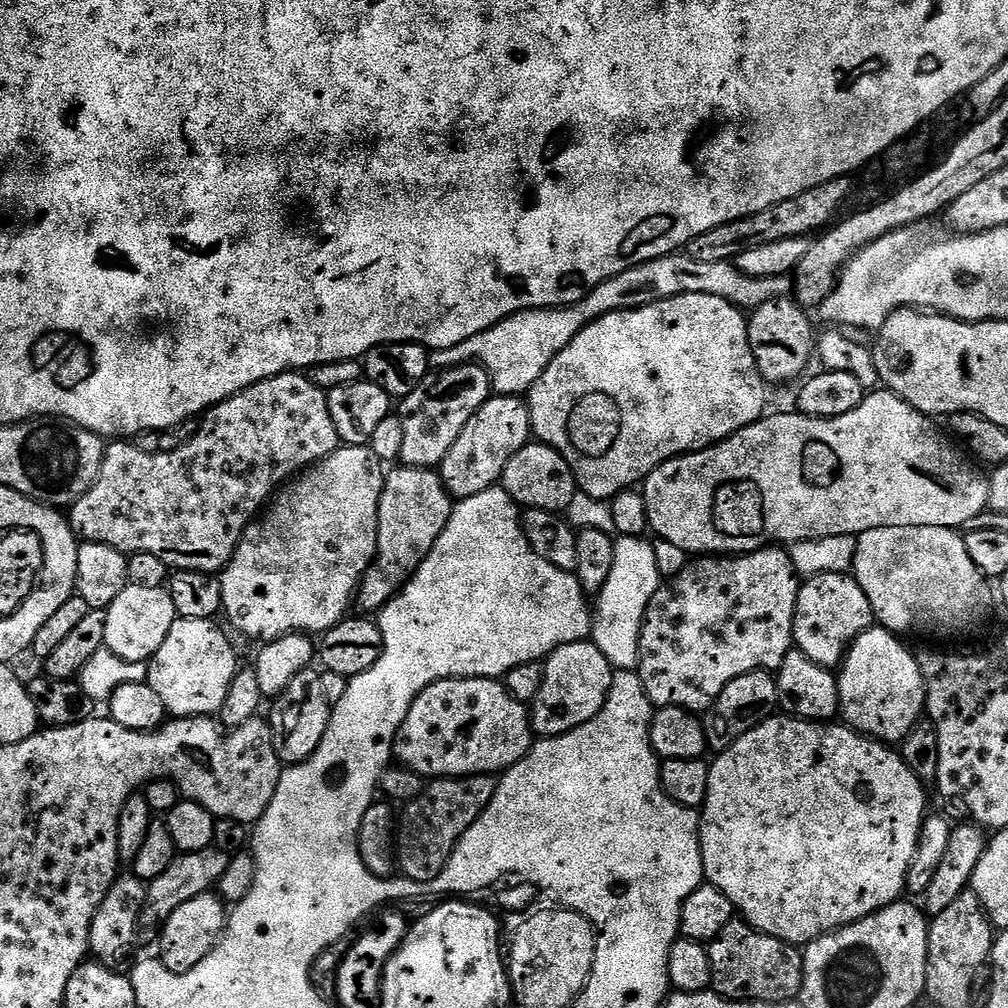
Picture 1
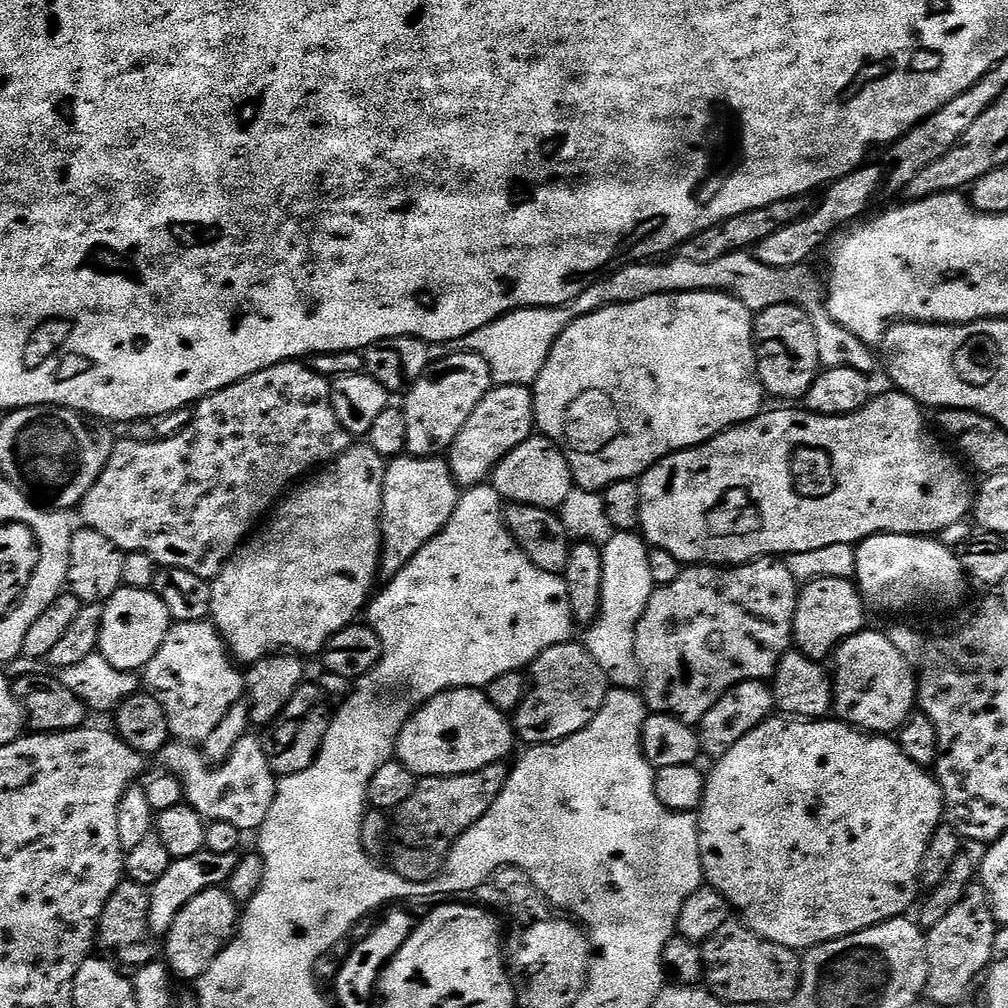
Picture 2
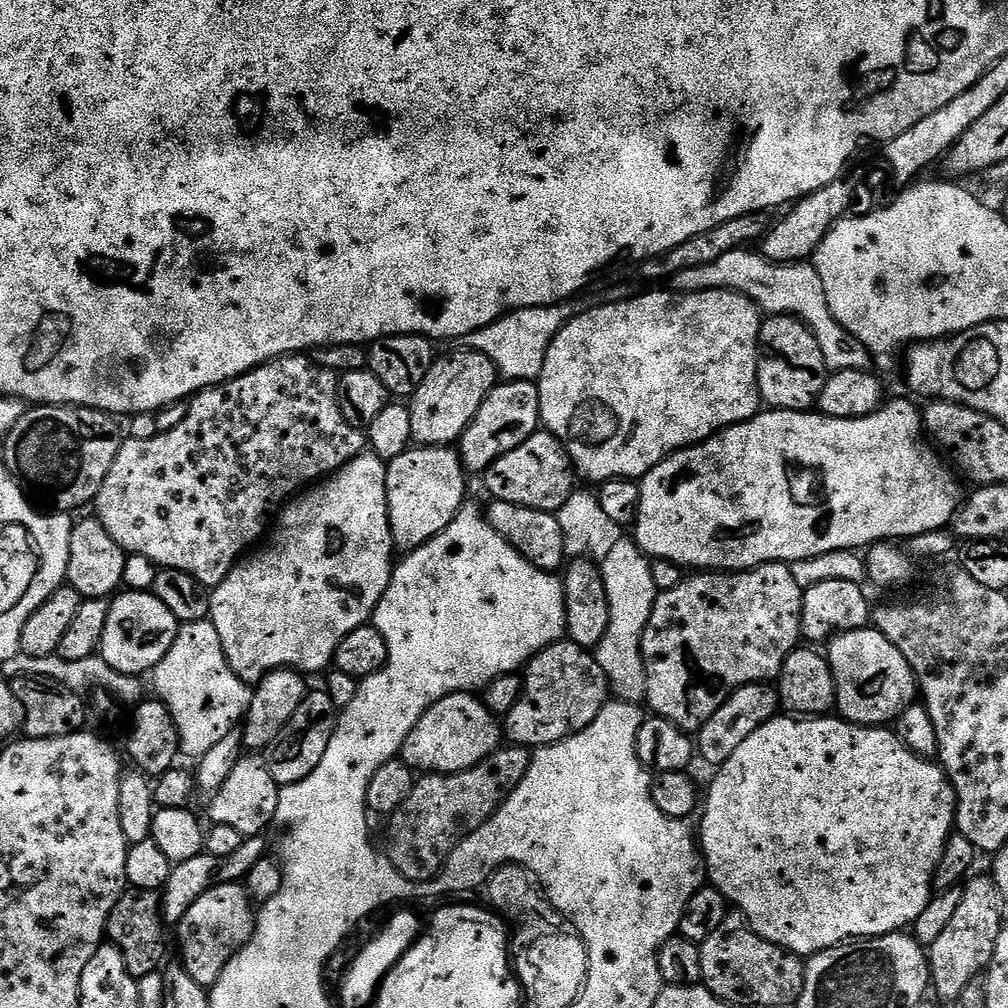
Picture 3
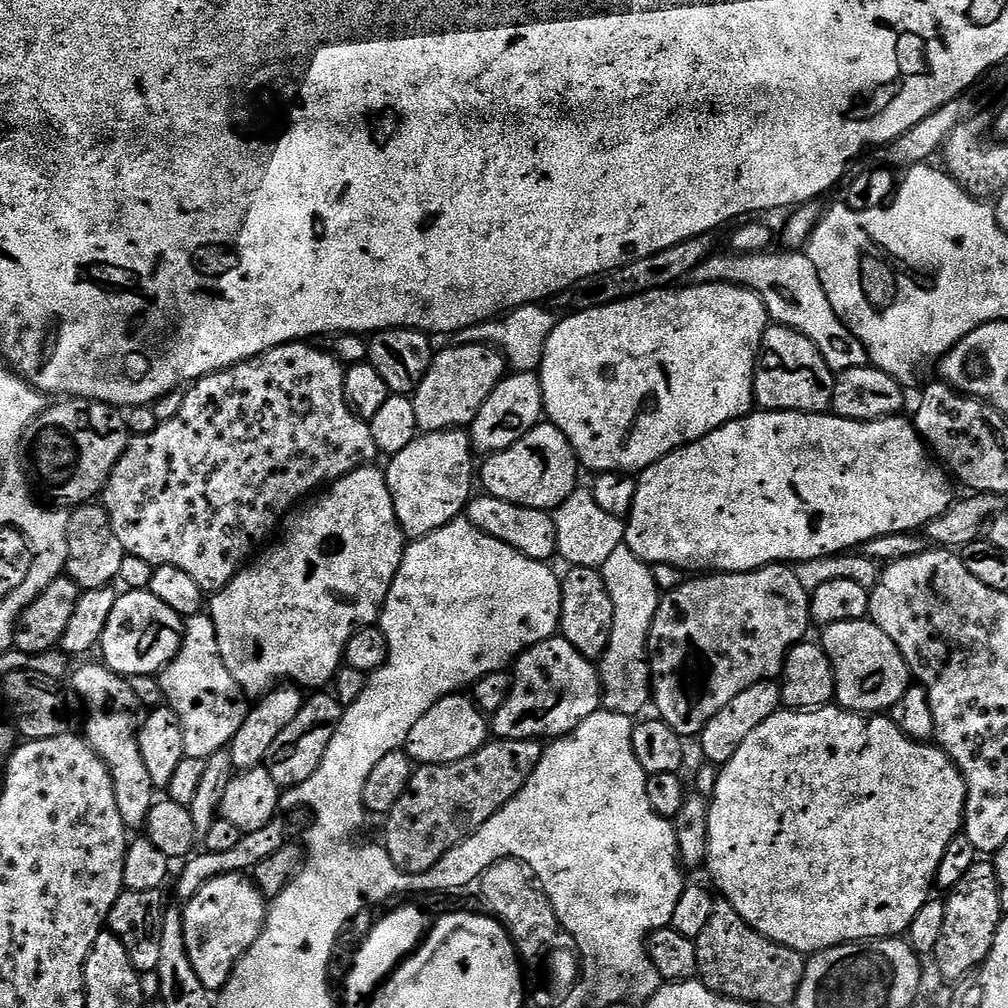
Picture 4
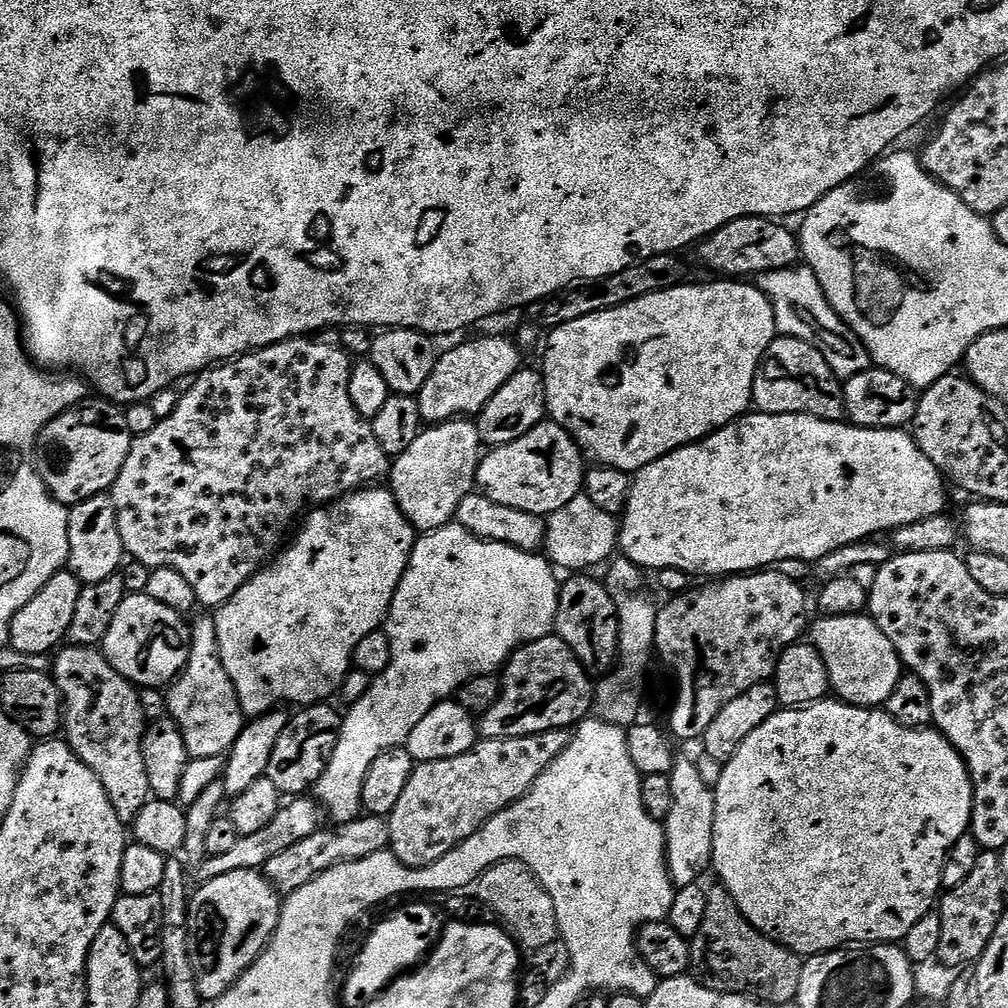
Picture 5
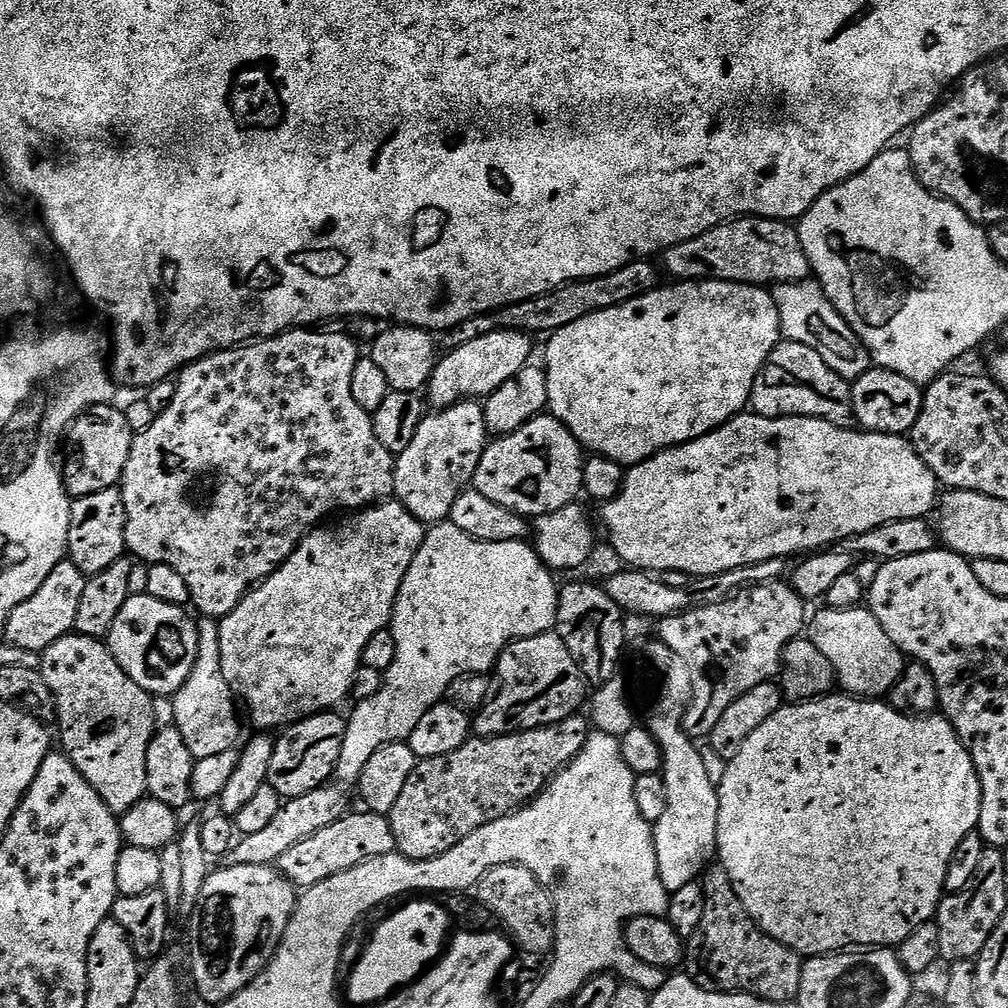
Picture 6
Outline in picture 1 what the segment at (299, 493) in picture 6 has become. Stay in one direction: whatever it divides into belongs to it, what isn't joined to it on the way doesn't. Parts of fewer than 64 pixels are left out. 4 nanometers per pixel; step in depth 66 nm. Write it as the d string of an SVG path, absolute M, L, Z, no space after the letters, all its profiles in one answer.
M299 371L283 372L209 408L203 413L194 438L178 450L144 454L131 442L109 443L98 478L71 505L72 530L84 542L102 542L125 554L152 554L172 570L216 574L231 562L242 534L263 513L281 485L339 447L327 391L314 386Z

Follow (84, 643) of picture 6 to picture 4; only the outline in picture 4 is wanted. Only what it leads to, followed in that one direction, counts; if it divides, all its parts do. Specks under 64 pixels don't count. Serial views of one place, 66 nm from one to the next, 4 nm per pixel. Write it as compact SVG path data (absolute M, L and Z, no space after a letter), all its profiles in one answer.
M97 662L97 664L84 664L80 669L77 670L76 673L73 671L71 673L72 676L72 684L70 683L71 691L75 692L77 697L81 701L86 702L86 715L82 720L82 735L85 740L87 740L88 744L96 753L98 754L98 758L102 758L102 762L104 765L108 767L108 773L110 774L110 778L112 779L112 785L114 786L114 798L118 802L118 810L122 814L122 822L124 823L124 827L129 830L135 830L135 828L143 829L145 825L148 823L148 815L150 814L150 810L152 809L152 805L156 803L158 799L158 790L154 786L154 782L150 782L150 774L146 771L146 762L142 762L142 752L138 750L138 738L136 735L140 733L140 721L142 719L141 713L136 713L136 711L140 708L140 700L136 697L136 692L131 688L129 681L125 679L123 676L119 676L117 672L114 670L110 670L108 665L103 662Z

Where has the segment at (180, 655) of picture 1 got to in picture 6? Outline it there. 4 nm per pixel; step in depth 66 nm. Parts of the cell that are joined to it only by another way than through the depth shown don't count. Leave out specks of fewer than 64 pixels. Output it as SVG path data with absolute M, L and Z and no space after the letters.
M204 618L198 627L198 658L194 662L194 670L190 670L190 678L186 678L184 685L177 690L171 704L175 727L179 728L182 738L186 738L192 757L201 760L237 747L240 720L236 717L237 697L222 674L220 625L215 619Z

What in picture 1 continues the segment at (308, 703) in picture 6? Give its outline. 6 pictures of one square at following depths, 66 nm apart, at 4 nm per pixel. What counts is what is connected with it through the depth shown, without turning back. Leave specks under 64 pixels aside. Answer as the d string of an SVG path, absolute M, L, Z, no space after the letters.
M353 444L341 446L331 452L324 460L319 460L311 468L301 471L291 482L285 483L277 491L274 499L265 507L262 515L253 520L252 524L242 534L238 546L234 550L231 562L219 573L222 602L220 603L223 615L228 615L228 620L244 636L259 642L271 642L282 636L293 634L323 634L336 627L341 620L349 615L348 604L353 603L354 597L360 586L360 578L365 570L376 559L376 543L378 542L378 506L384 489L386 475L385 465L374 455L371 447L354 446Z

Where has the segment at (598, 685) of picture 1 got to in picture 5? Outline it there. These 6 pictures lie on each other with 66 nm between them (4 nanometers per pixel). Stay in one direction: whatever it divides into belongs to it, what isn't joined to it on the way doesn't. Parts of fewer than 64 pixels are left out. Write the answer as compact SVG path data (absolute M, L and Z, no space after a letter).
M555 634L521 644L502 669L498 702L478 720L478 732L485 740L499 736L518 738L555 728L579 725L594 708L594 680L584 663Z

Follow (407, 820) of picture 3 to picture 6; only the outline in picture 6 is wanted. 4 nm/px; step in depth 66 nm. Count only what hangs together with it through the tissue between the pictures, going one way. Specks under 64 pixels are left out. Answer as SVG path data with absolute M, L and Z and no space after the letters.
M577 714L562 718L562 722L557 724L547 724L525 732L470 738L450 754L420 760L414 766L414 774L410 774L410 779L406 781L406 787L402 790L394 810L390 810L387 817L394 830L396 852L411 860L429 860L441 856L458 846L462 838L470 838L474 830L498 818L509 816L517 808L523 808L528 801L539 796L545 786L583 750L589 735L589 717Z

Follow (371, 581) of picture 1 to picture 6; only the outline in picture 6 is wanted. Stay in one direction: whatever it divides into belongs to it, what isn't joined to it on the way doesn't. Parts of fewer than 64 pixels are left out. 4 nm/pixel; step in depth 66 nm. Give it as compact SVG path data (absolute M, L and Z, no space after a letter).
M475 399L425 415L418 426L418 434L414 434L414 442L410 442L410 446L396 456L395 499L425 526L447 521L454 502L458 502L458 498L472 484L478 462L489 443L484 406Z

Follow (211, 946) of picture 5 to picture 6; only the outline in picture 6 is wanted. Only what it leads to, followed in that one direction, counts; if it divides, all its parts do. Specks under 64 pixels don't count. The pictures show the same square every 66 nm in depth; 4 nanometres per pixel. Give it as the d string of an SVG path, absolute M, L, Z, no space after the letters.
M228 864L217 870L209 871L206 878L206 886L202 886L202 894L198 898L196 908L193 910L188 924L188 948L192 951L192 980L196 983L196 992L208 1004L223 1005L234 994L238 994L238 990L245 988L250 982L254 982L254 978L258 978L264 969L268 967L269 962L276 957L278 946L282 942L282 938L286 934L286 926L290 922L290 918L296 909L296 901L298 899L298 889L295 884L287 879L280 872L279 867L271 864L263 864L262 866L250 866L249 864Z

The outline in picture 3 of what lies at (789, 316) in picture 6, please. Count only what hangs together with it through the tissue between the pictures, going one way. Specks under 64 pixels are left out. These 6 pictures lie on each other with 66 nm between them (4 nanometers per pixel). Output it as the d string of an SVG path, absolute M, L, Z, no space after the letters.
M739 248L722 254L722 258L706 266L694 266L671 277L675 291L682 292L737 292L752 301L761 313L768 316L795 316L818 338L822 346L822 358L832 372L842 370L869 371L873 367L872 355L834 318L826 302L826 290L822 290L822 278L815 263L776 264L766 259L759 251Z

